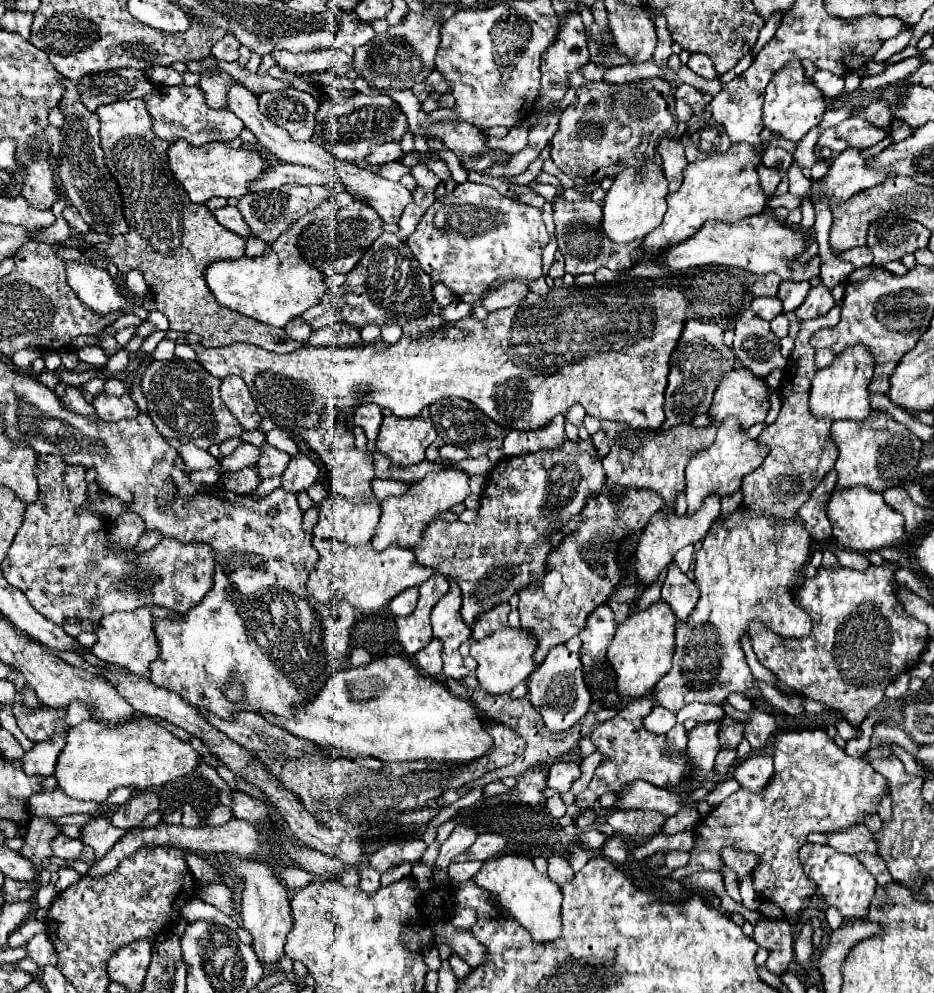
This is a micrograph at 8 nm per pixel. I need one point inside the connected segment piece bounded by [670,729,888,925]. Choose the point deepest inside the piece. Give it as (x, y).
(816, 786)

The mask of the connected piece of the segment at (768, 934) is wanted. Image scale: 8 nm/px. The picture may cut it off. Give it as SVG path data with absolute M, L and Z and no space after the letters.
M766 919L754 927L754 941L770 951L766 967L774 975L784 975L794 959L792 929L786 919Z

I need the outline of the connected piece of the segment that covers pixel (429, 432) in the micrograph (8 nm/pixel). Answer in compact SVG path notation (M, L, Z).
M388 411L382 413L384 415L384 421L382 421L382 427L380 427L380 435L378 435L378 451L386 453L396 465L412 465L412 463L420 463L424 461L424 451L426 447L436 439L436 429L432 425L430 419L420 419L420 417L414 417L414 419L400 419Z

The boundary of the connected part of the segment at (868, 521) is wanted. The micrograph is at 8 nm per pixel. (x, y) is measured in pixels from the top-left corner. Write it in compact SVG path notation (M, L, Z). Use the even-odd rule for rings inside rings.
M856 485L852 489L836 489L828 501L828 519L832 523L834 537L852 551L880 551L886 545L896 543L904 535L904 517L890 509L880 493L872 493L872 489L864 489L864 485Z

